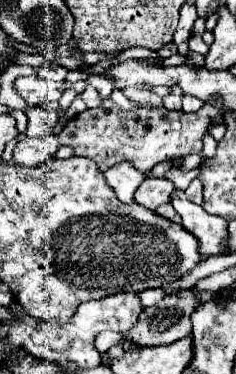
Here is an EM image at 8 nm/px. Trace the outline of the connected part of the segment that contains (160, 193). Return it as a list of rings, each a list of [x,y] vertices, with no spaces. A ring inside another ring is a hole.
[[[148,177],[144,183],[138,187],[134,201],[146,209],[156,209],[164,203],[170,203],[170,195],[174,191],[174,185],[168,179],[156,179]]]

